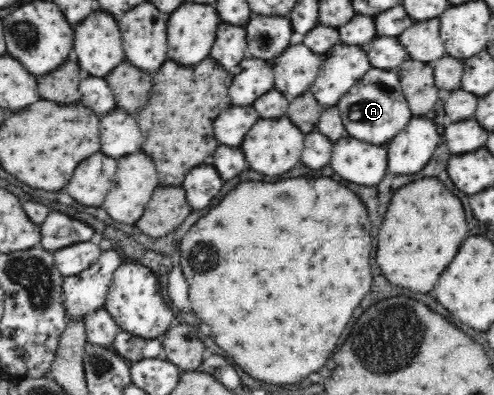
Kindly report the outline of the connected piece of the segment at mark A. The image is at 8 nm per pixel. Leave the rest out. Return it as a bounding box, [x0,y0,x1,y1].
[336,68,412,144]

